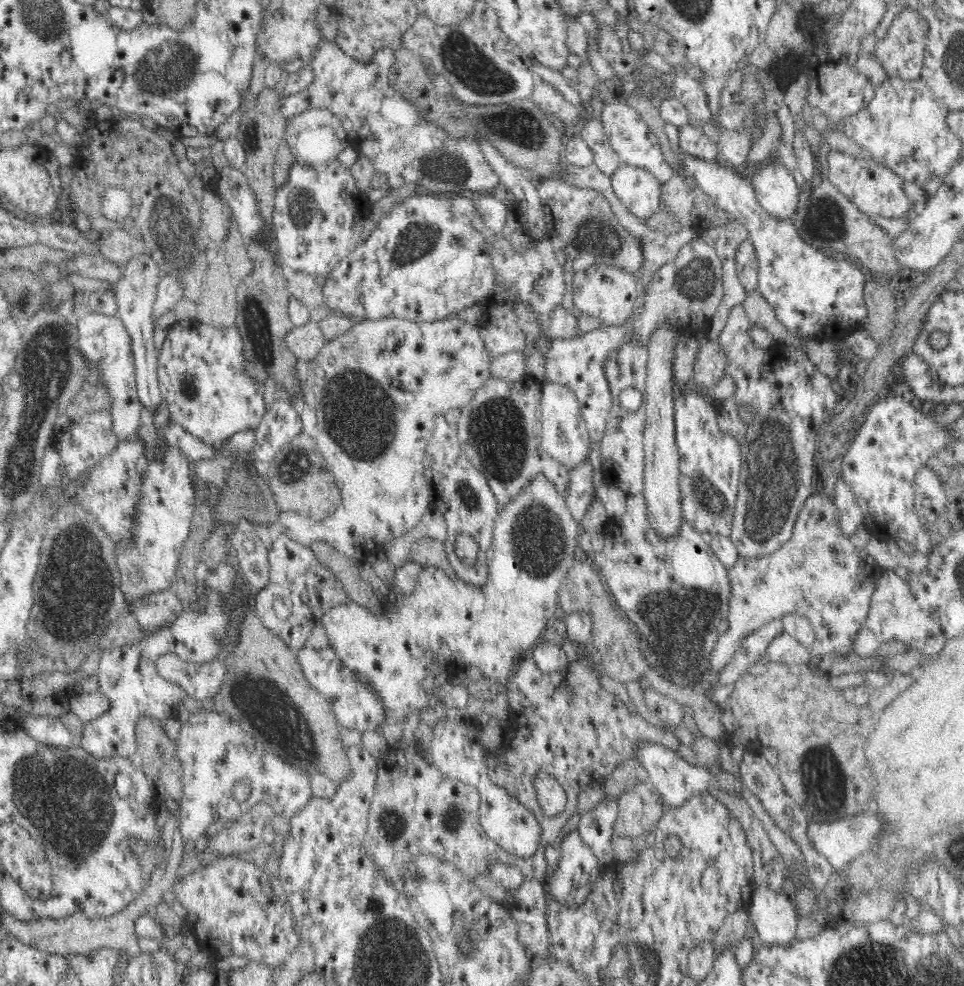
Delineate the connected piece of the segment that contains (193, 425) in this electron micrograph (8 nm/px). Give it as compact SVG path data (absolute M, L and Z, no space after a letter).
M197 319L176 321L167 332L157 356L157 378L171 419L217 450L236 432L255 431L266 412L263 384L244 371L243 340L236 326L216 329L202 325Z

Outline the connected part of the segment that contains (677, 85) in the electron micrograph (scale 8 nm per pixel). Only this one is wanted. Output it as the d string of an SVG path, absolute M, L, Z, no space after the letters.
M685 70L675 73L675 83L673 84L674 97L682 102L687 109L689 124L698 127L712 119L712 111L708 106L708 94L704 86L690 78Z

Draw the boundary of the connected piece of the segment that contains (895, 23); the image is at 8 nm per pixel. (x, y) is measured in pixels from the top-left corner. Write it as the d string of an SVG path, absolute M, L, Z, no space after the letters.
M904 9L894 17L887 35L878 40L873 53L889 77L912 80L920 76L923 56L926 52L926 31L925 17L919 12L914 12L913 9Z

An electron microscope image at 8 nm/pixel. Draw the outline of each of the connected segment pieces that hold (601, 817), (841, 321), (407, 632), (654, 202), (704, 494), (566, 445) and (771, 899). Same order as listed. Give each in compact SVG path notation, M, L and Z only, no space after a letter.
M606 796L598 805L581 814L577 831L582 840L593 851L600 866L612 863L612 837L614 822L618 816L618 807L612 797Z
M682 150L679 160L680 169L694 177L706 196L730 212L748 230L759 261L757 289L788 332L828 340L828 322L832 326L836 324L836 330L838 326L840 330L864 327L868 320L862 292L865 276L857 262L846 262L841 257L807 245L790 219L780 219L760 206L747 174L743 175L735 168L724 168L716 160L698 159Z
M536 476L534 480L530 480L530 484L526 484L526 490L518 498L501 506L494 524L493 540L490 548L484 552L487 580L479 587L474 587L474 584L456 574L448 575L446 569L439 566L422 565L413 592L410 595L396 594L395 603L385 603L384 614L373 614L368 608L352 600L329 608L324 613L320 624L332 649L344 666L356 673L378 695L385 708L386 719L379 726L378 733L390 747L396 746L403 736L408 713L430 708L422 682L428 674L437 675L440 672L440 658L446 660L446 664L454 666L470 665L484 676L496 678L498 682L506 684L512 662L518 656L517 662L520 662L536 646L536 640L548 619L560 612L563 581L574 562L574 550L583 548L587 552L591 540L604 540L600 534L592 532L592 524L575 521L563 503L563 494L554 488L552 481L546 480L545 476Z
M623 163L610 175L610 180L620 202L637 219L646 220L658 210L662 183L646 169Z
M696 394L680 396L674 401L675 443L679 453L679 489L681 492L681 518L705 537L721 534L728 537L734 525L734 508L738 496L741 471L741 446L737 440L724 433L718 425L717 408Z
M544 380L540 386L541 396L538 404L541 411L540 447L545 450L547 456L566 470L570 470L584 462L590 451L590 435L581 408L575 394L565 385Z
M758 879L747 909L762 943L788 944L794 940L799 917L784 891L772 890Z

